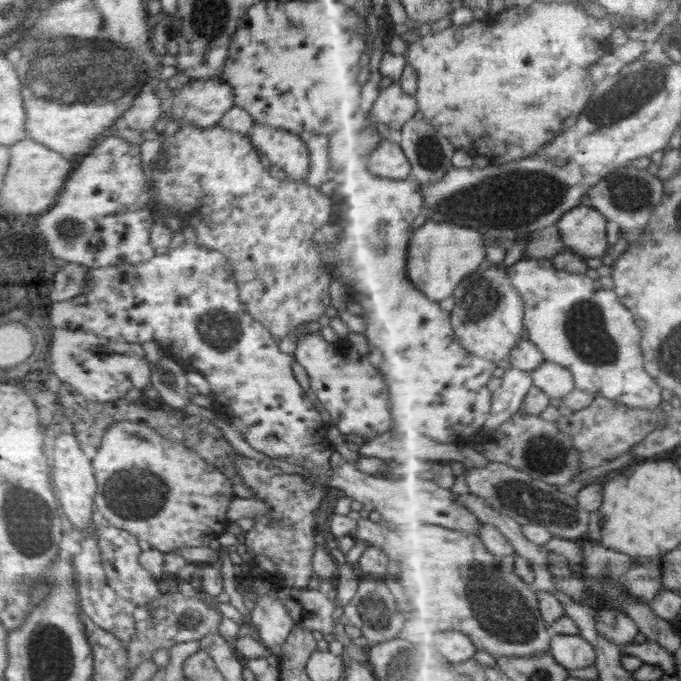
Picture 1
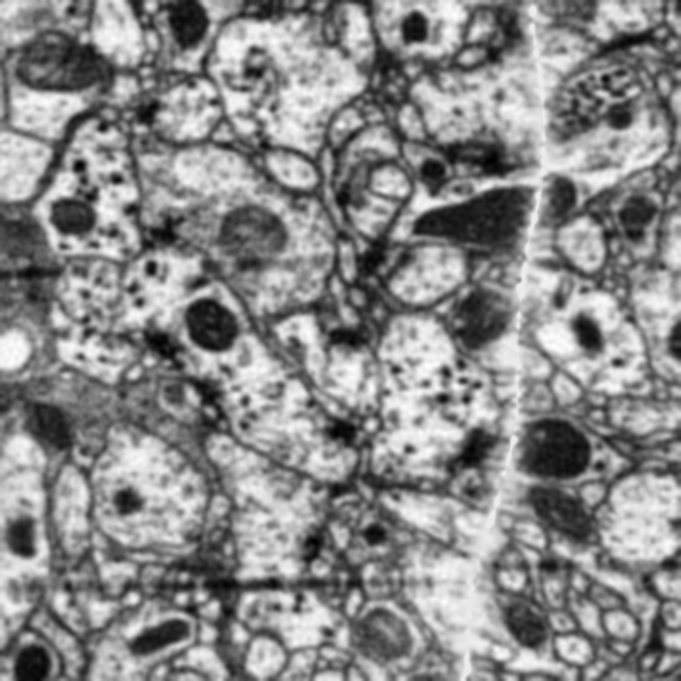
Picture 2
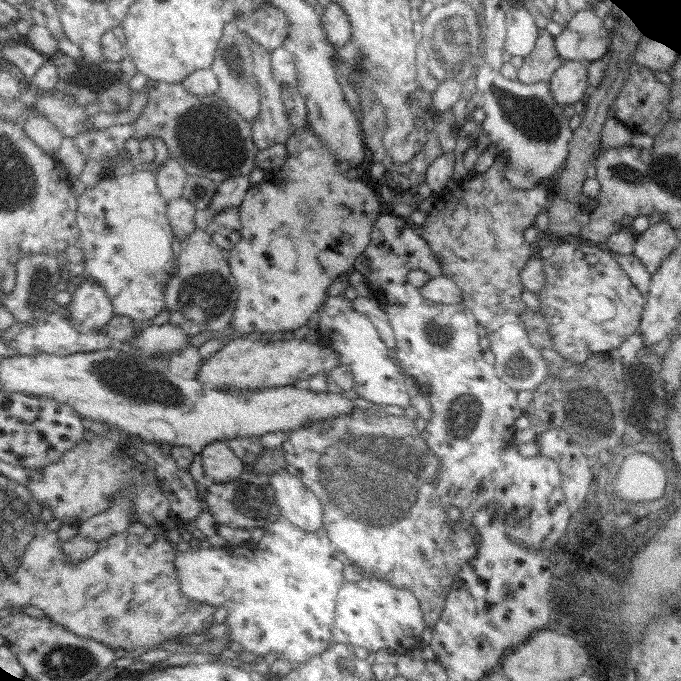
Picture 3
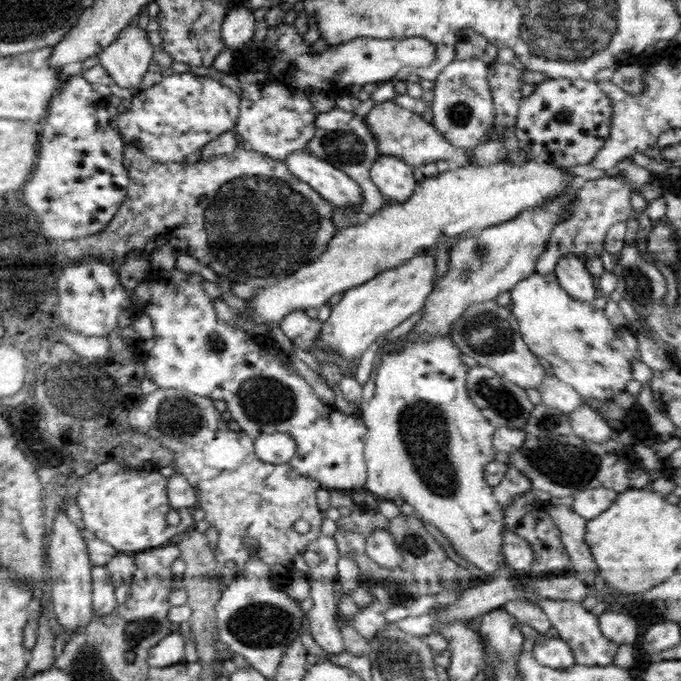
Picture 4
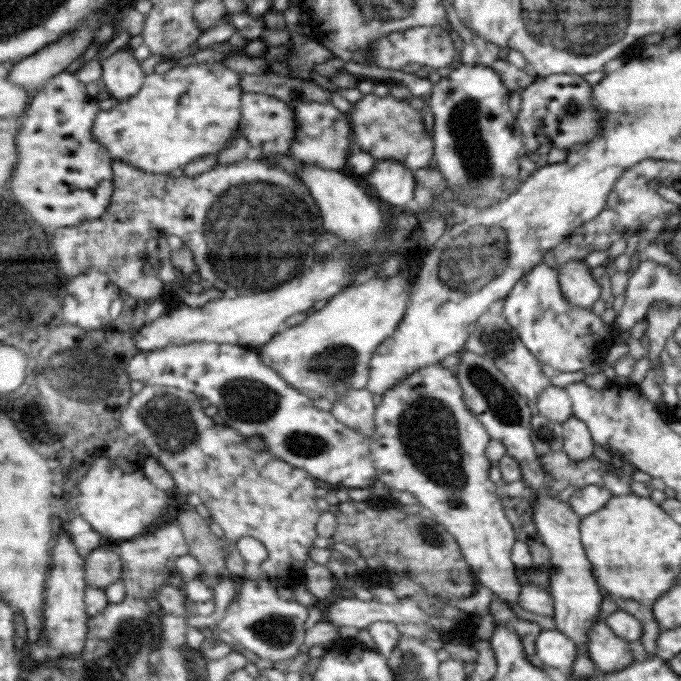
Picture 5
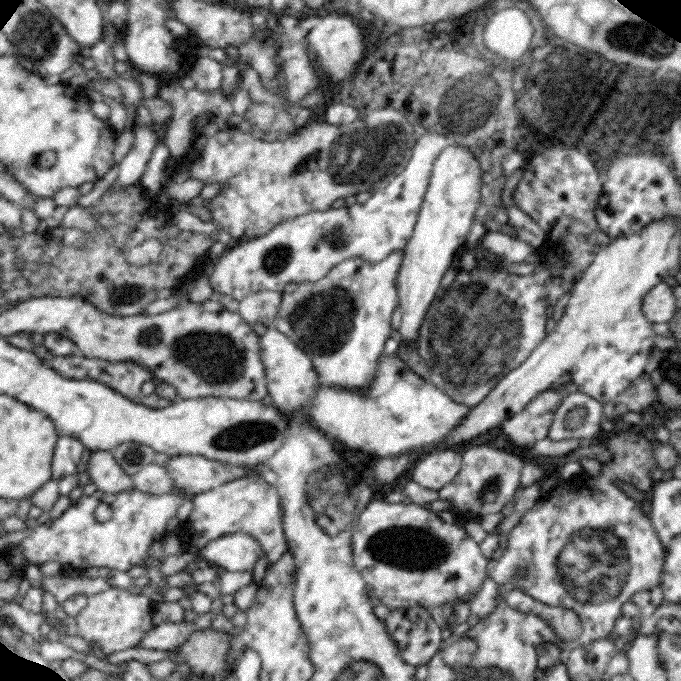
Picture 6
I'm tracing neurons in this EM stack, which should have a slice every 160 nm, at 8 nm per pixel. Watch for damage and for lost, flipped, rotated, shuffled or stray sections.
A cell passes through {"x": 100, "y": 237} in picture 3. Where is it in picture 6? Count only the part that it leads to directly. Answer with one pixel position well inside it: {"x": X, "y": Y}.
{"x": 249, "y": 505}

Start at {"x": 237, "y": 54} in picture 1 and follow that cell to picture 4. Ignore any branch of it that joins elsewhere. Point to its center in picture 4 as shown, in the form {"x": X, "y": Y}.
{"x": 277, "y": 119}

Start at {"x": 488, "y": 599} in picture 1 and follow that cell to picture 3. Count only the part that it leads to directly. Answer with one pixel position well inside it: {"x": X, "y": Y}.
{"x": 380, "y": 13}

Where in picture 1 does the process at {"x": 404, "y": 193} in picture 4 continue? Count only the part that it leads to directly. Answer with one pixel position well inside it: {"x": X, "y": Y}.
{"x": 389, "y": 160}

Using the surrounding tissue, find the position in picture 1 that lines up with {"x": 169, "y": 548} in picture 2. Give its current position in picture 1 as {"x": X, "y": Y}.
{"x": 177, "y": 543}

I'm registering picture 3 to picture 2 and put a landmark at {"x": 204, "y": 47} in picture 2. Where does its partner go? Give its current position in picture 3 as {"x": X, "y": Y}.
{"x": 327, "y": 665}

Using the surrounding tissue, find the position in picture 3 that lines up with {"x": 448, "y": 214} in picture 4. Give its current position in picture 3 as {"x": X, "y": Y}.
{"x": 184, "y": 406}

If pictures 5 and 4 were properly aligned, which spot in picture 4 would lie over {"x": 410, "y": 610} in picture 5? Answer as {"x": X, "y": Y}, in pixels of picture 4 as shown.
{"x": 401, "y": 621}

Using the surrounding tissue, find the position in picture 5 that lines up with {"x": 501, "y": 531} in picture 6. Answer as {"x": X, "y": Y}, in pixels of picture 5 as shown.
{"x": 412, "y": 86}

